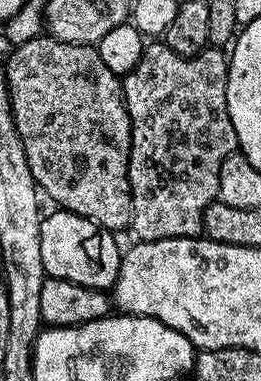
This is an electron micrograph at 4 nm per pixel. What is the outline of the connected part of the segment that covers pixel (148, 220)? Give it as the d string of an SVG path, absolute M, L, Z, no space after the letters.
M165 44L158 46L147 45L142 51L139 62L124 76L122 82L122 99L126 102L126 111L130 117L130 159L128 160L128 180L132 191L132 220L130 226L138 233L137 237L144 242L152 240L168 240L169 238L197 238L202 234L202 221L204 212L218 201L218 189L220 188L220 164L228 160L238 150L238 137L236 128L232 128L232 120L228 116L228 96L226 85L228 84L228 58L218 48L201 50L195 58L185 58Z

